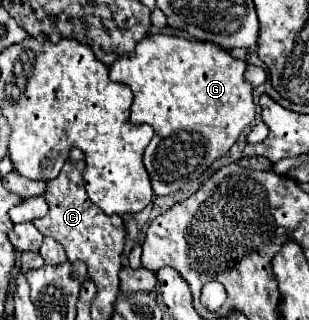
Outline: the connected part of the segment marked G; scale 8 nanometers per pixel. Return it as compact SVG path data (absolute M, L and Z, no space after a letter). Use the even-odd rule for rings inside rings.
M148 35L132 53L122 55L110 67L110 79L124 83L132 89L134 101L130 107L132 123L148 123L154 129L154 137L144 151L144 165L152 181L154 195L178 193L184 183L202 177L216 159L226 155L238 141L240 133L254 121L256 105L252 99L252 87L244 81L246 61L232 57L226 49L178 35Z

